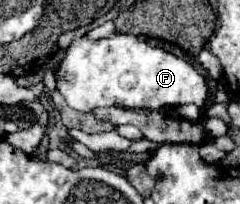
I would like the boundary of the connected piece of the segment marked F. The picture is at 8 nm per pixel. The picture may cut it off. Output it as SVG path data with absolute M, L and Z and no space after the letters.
M116 34L112 38L102 38L102 40L90 40L86 36L76 38L66 50L66 56L56 70L56 82L58 82L58 92L66 98L68 106L80 112L90 112L98 106L122 106L134 110L160 110L164 106L182 106L182 104L202 106L208 96L206 80L186 60L162 48L152 48L150 44L146 44L142 36L138 38L134 34Z

